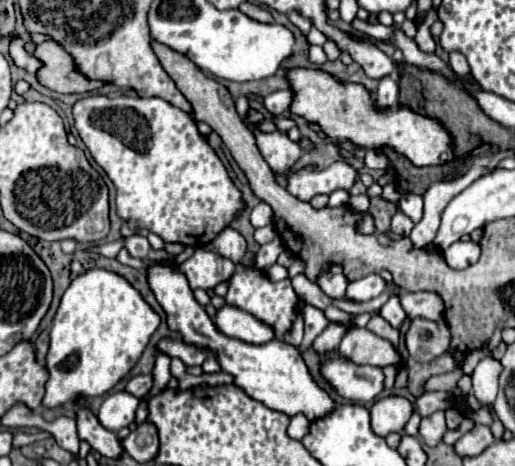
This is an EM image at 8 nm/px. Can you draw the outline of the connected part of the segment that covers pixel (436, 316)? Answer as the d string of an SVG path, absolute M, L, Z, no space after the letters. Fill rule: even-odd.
M409 292L401 294L399 302L407 312L409 320L427 318L427 320L443 320L443 300L431 292Z

